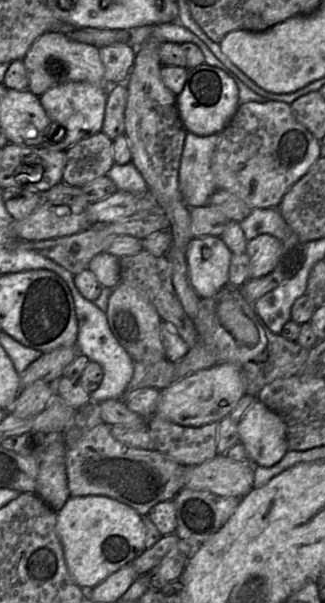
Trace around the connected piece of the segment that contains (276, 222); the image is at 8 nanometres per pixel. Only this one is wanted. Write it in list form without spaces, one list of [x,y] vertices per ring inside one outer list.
[[[277,208],[252,209],[239,224],[247,241],[261,234],[285,240],[292,232]]]

